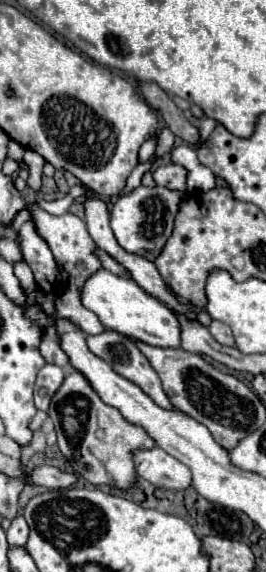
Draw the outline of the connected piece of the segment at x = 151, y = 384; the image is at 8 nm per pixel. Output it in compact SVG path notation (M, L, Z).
M104 331L98 335L86 335L86 343L88 349L104 359L118 375L136 383L144 393L148 393L158 407L174 409L162 391L156 371L150 367L148 359L132 339L116 331Z

